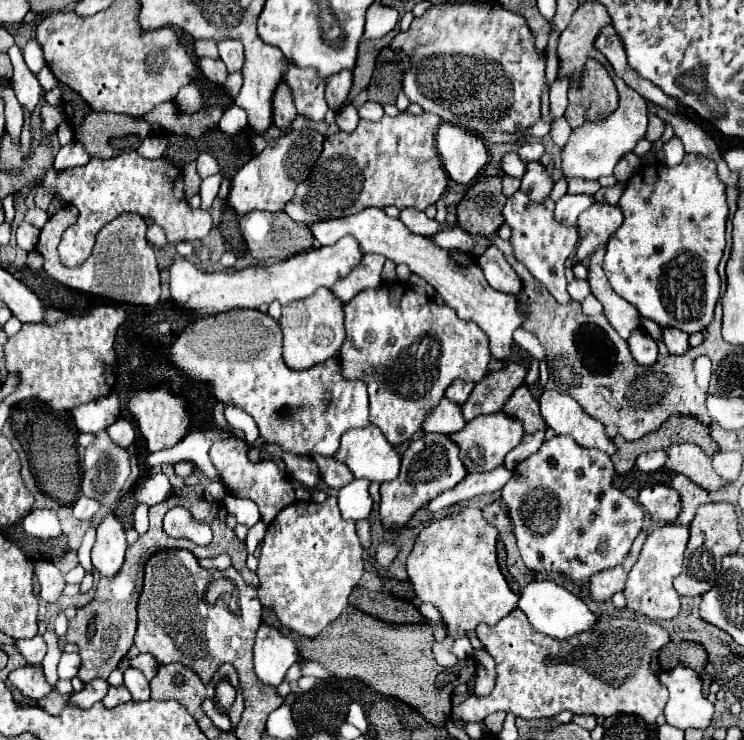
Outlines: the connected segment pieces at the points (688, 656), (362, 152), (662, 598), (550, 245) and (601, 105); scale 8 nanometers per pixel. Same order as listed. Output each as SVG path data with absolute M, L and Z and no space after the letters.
M669 642L665 648L657 652L659 664L663 670L673 670L675 666L693 668L702 680L702 692L705 697L709 694L709 687L713 679L703 673L705 668L705 648L697 642Z
M401 112L395 118L383 116L379 122L359 120L353 132L339 130L327 136L311 176L297 188L285 212L297 222L313 224L343 218L367 206L425 210L441 198L447 186L447 174L435 146L439 124L441 118L429 112Z
M683 524L661 526L655 532L647 534L639 560L631 568L627 584L625 584L629 610L633 610L635 614L643 614L647 618L655 618L655 620L671 620L677 616L679 594L673 588L673 578L681 574L683 552L685 552L687 540L689 540L689 526L683 526Z
M517 190L513 196L507 198L507 204L503 208L503 216L505 222L513 228L513 236L511 236L511 244L515 250L515 258L519 262L523 262L529 272L561 302L567 304L571 302L571 296L567 292L567 284L565 284L565 260L569 258L569 254L575 250L577 246L577 230L575 228L567 228L563 224L559 224L553 216L553 200L545 200L541 204L531 202L525 192Z
M589 60L585 64L581 86L569 88L569 106L565 118L571 128L579 128L585 120L601 120L617 108L617 88L607 70Z

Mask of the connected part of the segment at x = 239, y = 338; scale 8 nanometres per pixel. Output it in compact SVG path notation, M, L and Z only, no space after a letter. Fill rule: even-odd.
M231 310L187 324L181 336L171 344L167 362L189 382L207 384L223 404L245 408L245 412L255 418L261 440L265 444L279 444L283 450L295 452L299 456L311 456L311 452L333 456L345 430L369 424L369 400L365 384L361 380L345 380L341 376L337 358L331 358L303 372L289 370L281 358L279 322L259 310Z

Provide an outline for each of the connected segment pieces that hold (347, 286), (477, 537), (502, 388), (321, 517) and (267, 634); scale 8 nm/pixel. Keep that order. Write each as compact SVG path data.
M365 254L361 258L361 264L357 264L357 268L353 268L353 272L349 272L349 276L345 276L345 280L339 280L329 290L341 302L347 302L357 292L361 292L365 288L377 288L377 286L381 286L381 268L383 268L383 264L385 264L385 256Z
M465 508L465 512L461 512L453 518L433 520L417 536L415 548L407 558L409 580L421 602L435 602L435 606L443 612L443 618L447 620L447 630L451 634L475 632L477 624L481 624L481 622L493 626L517 606L519 596L515 592L511 592L509 584L505 582L505 578L499 570L495 542L497 542L497 530L485 520L485 516L479 508Z
M513 362L497 372L489 372L485 380L477 382L473 392L469 394L469 400L461 406L461 412L465 420L473 420L479 414L493 414L503 408L507 398L513 394L513 390L523 384L527 376L527 368Z
M329 494L327 500L321 502L321 504L311 502L311 500L309 500L309 502L295 502L295 504L289 504L289 506L283 508L283 510L277 514L277 518L269 524L267 534L265 534L265 540L263 540L261 558L259 558L259 568L257 568L257 576L259 576L259 580L261 580L261 584L259 584L259 600L261 600L263 606L273 608L273 612L277 614L277 618L281 620L281 624L283 624L285 628L289 628L289 630L293 630L293 632L297 632L297 634L303 634L303 636L311 636L311 638L313 638L313 636L317 636L329 622L333 622L333 620L341 614L341 610L347 606L347 598L349 598L351 590L357 586L362 574L365 572L362 552L363 550L357 536L355 522L352 520L344 520L341 517L339 506L337 506L337 498L335 498L335 496Z
M259 624L253 644L253 666L259 680L267 686L279 686L287 668L299 658L295 640L277 626Z

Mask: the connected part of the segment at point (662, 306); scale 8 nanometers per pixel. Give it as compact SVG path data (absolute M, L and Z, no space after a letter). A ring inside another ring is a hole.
M685 156L679 166L663 166L659 162L645 164L629 182L619 200L623 224L607 242L603 270L611 288L631 302L643 318L657 322L661 328L677 328L687 334L703 332L711 320L719 298L721 278L717 264L725 248L727 200L725 184L717 176L713 162L697 156Z

